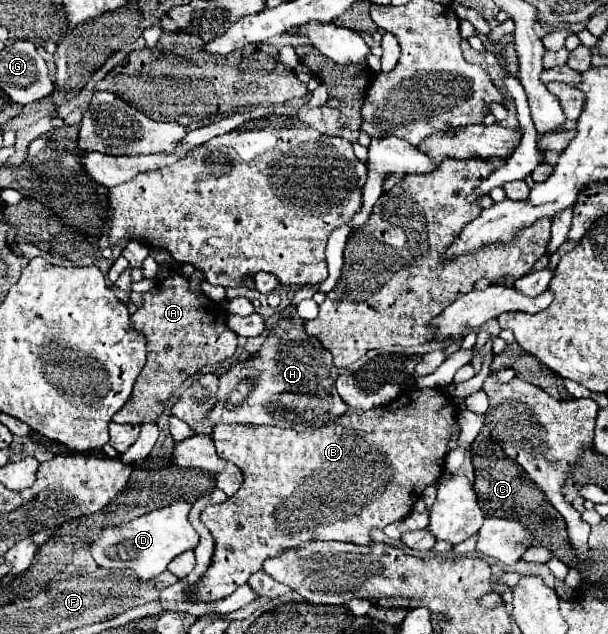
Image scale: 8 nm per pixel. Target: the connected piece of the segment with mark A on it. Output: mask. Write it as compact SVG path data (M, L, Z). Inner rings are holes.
M183 265L181 271L159 283L159 293L145 293L143 305L131 315L131 323L147 337L147 363L141 369L129 401L113 415L115 423L157 421L171 393L205 365L229 359L237 349L237 335L227 327L227 311L199 289L203 273Z

